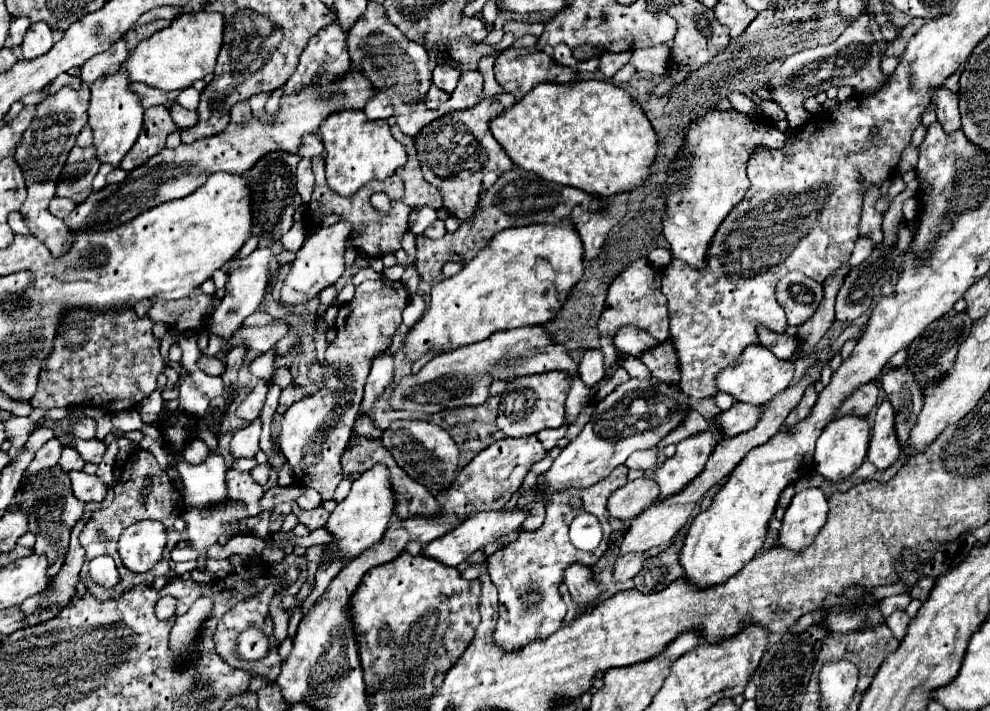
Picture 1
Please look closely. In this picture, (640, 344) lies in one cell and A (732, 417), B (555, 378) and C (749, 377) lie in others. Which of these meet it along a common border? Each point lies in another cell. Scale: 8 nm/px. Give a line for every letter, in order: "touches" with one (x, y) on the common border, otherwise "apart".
A: apart
B: apart
C: apart

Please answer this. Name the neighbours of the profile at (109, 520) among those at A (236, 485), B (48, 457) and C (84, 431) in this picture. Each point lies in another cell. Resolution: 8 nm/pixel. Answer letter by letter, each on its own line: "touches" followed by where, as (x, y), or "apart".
A: apart
B: apart
C: apart

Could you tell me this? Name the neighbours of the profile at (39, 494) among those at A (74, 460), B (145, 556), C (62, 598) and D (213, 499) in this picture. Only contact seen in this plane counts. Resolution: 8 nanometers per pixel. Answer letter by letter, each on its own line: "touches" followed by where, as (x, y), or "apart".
A: touches (62, 468)
B: apart
C: touches (69, 535)
D: apart

